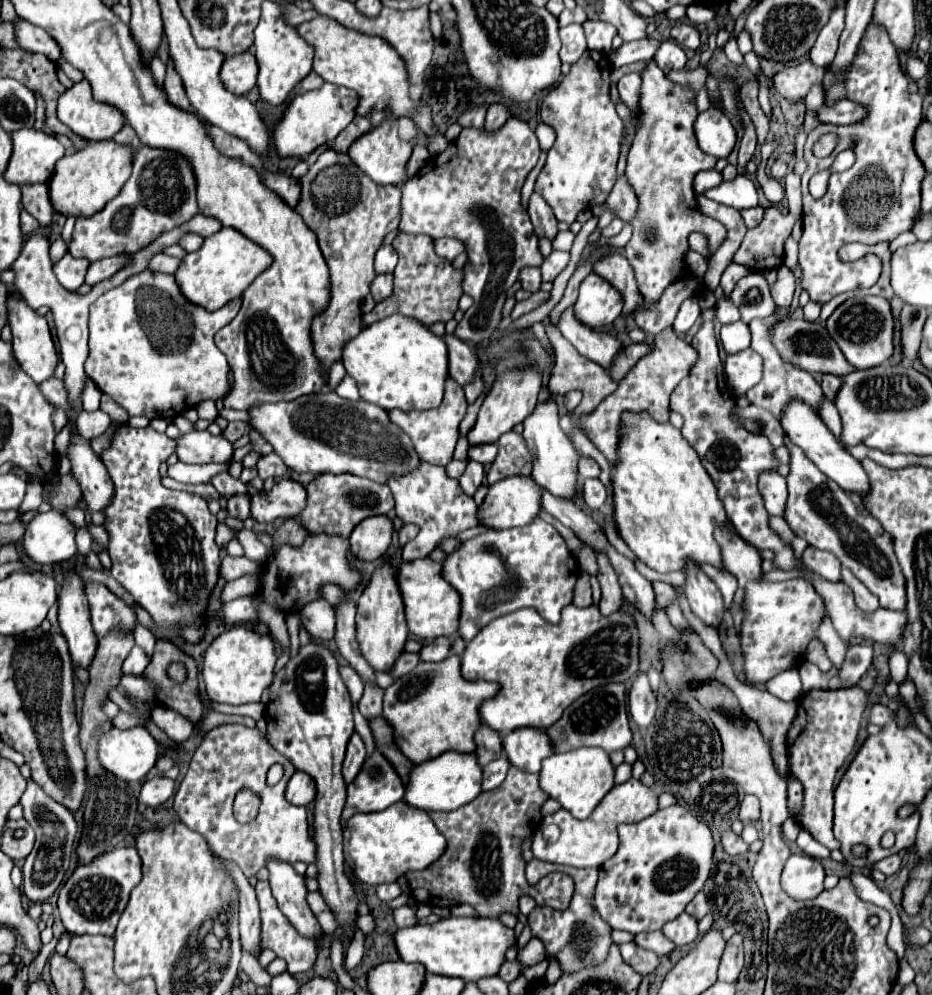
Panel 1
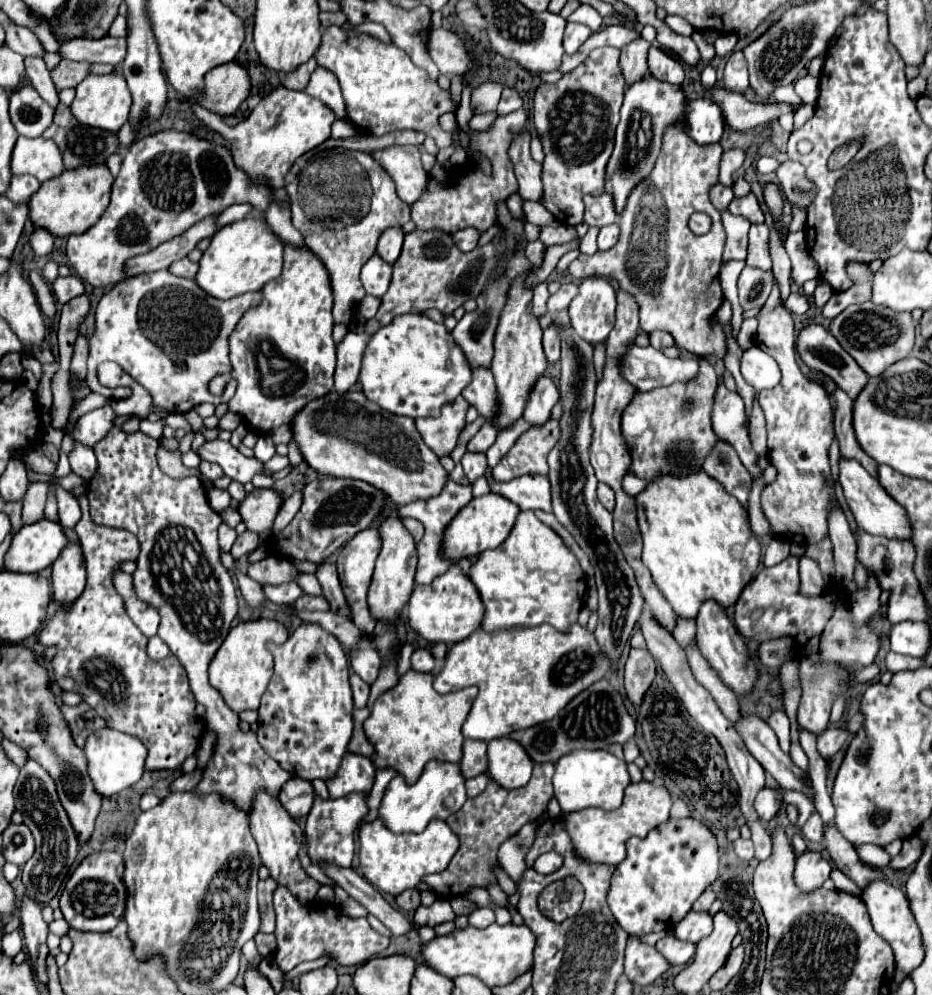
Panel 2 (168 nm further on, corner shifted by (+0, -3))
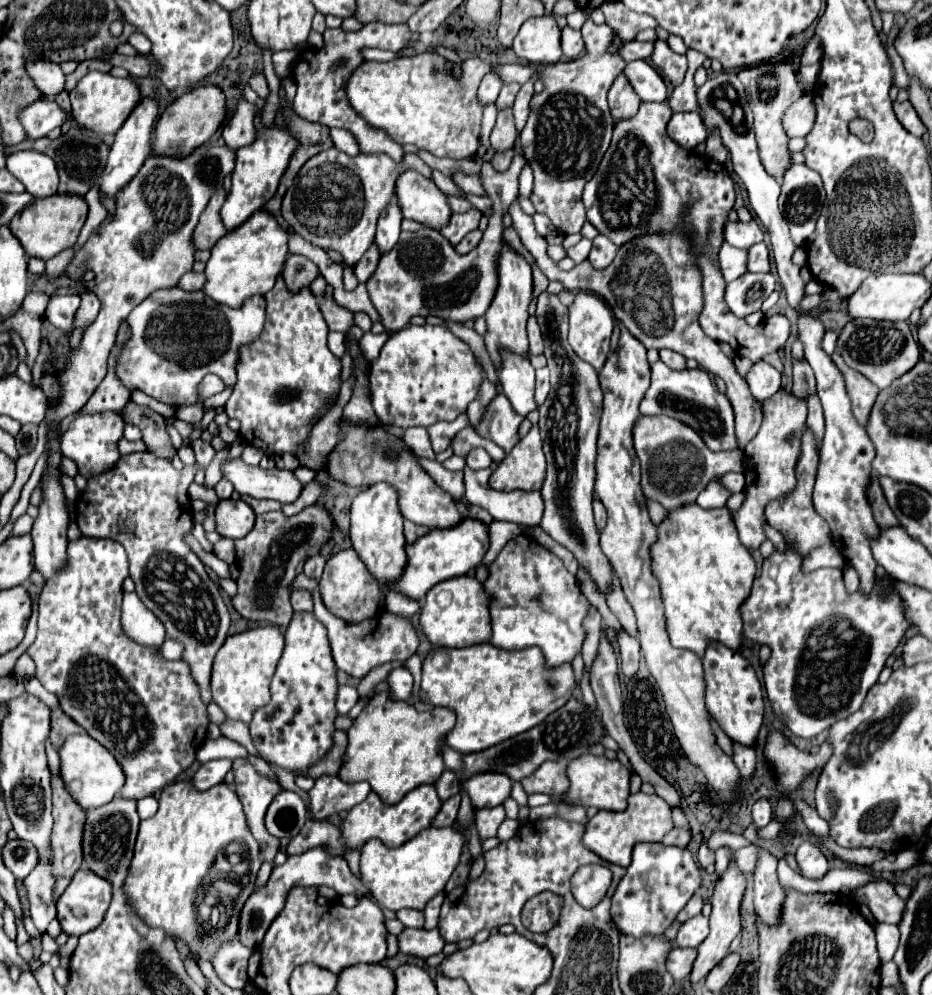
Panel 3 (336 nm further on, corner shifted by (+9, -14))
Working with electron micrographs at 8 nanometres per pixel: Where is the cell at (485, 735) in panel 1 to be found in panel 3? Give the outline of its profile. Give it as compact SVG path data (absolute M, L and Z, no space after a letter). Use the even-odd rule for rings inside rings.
M444 770L444 774L440 776L440 780L438 780L434 786L436 786L436 790L438 790L440 800L448 800L450 796L458 794L458 790L460 790L458 778L456 778L456 772L454 772L454 770Z

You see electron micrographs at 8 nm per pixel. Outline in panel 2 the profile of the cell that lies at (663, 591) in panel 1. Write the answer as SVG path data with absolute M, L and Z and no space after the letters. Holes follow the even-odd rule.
M681 617L677 619L677 629L675 629L673 637L677 639L677 643L683 649L695 641L695 633L697 633L697 629L695 629L695 621L693 619L681 619Z

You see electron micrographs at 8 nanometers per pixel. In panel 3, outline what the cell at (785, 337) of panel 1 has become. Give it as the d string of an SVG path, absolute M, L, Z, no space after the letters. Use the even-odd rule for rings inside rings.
M836 352L832 354L832 360L834 360L834 364L838 366L838 370L844 376L846 392L848 392L848 398L852 402L852 414L854 414L856 422L864 426L866 420L868 420L868 408L872 408L872 400L876 400L878 388L868 378L864 378L858 372L854 372L852 368L848 368L844 364L842 356L838 356Z

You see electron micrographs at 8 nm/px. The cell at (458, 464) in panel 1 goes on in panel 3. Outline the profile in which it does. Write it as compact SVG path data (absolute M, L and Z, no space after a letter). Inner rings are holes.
M408 428L404 432L404 440L406 440L406 444L410 444L414 448L418 458L434 460L434 452L432 452L432 446L430 446L426 428Z

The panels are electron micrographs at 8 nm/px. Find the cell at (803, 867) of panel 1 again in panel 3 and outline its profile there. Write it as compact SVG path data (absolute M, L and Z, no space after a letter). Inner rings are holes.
M802 842L796 850L798 870L808 880L820 880L828 872L828 862L822 850L812 842Z

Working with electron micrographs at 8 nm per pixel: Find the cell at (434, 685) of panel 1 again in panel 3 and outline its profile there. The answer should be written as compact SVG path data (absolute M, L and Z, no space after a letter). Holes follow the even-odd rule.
M380 692L348 728L348 752L344 768L338 774L342 780L366 780L386 804L396 804L412 788L434 784L440 778L446 768L442 746L454 726L456 716L450 708L438 706L428 712L418 712L410 702L392 700L388 692Z

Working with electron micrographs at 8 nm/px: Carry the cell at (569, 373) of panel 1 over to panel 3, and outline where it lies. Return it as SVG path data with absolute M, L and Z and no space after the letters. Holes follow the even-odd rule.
M536 426L506 454L500 466L490 476L494 490L540 490L546 464L542 452L542 438Z

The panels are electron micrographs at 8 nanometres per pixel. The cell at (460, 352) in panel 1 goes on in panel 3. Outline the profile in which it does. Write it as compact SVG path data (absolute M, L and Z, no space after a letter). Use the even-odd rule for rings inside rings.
M498 394L492 398L492 402L486 406L482 420L478 426L472 426L482 438L490 438L496 442L504 452L510 452L514 444L518 442L516 430L524 418L516 416L512 410L508 398L504 394Z

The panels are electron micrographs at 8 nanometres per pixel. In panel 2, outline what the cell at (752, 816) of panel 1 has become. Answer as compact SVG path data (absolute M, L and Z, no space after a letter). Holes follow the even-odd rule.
M769 787L761 789L755 799L755 809L763 823L769 823L779 813L781 805L783 805L783 795L777 789L769 789Z

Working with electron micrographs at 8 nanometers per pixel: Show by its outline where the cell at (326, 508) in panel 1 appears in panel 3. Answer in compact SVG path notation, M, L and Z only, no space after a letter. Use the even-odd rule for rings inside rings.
M312 504L304 508L296 516L284 516L278 512L268 512L256 518L256 526L252 532L240 540L236 540L238 554L238 594L232 598L234 608L246 620L262 620L276 626L288 626L292 620L292 606L288 602L288 584L296 574L302 572L304 562L318 554L320 548L332 538L336 528L334 516L326 506Z

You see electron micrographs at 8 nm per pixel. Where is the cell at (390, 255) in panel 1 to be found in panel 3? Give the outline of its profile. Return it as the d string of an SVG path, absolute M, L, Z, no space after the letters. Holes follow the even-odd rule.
M392 202L382 214L380 214L380 220L378 220L378 230L376 230L376 246L380 250L380 254L386 254L390 252L396 242L398 242L398 236L400 236L400 210L396 208L396 202Z

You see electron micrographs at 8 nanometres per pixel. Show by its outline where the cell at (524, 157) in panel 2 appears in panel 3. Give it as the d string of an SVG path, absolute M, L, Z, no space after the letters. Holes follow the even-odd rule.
M512 110L498 112L498 120L496 120L496 126L494 126L492 136L490 136L494 152L512 150L514 144L516 144L516 140L518 140L518 132L516 132L516 126L514 126Z

